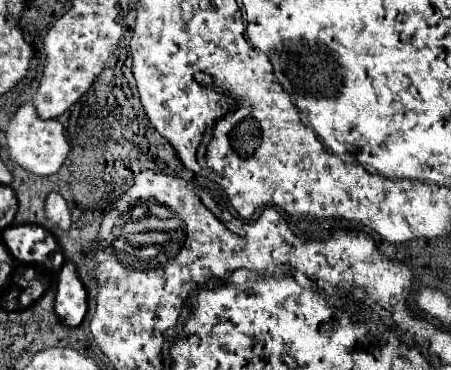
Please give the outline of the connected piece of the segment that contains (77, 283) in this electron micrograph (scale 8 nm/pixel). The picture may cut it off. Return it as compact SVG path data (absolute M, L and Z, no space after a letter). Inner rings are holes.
M71 261L63 265L59 271L57 281L57 295L55 295L55 313L59 321L67 327L81 325L87 313L87 291L77 275L77 269Z

